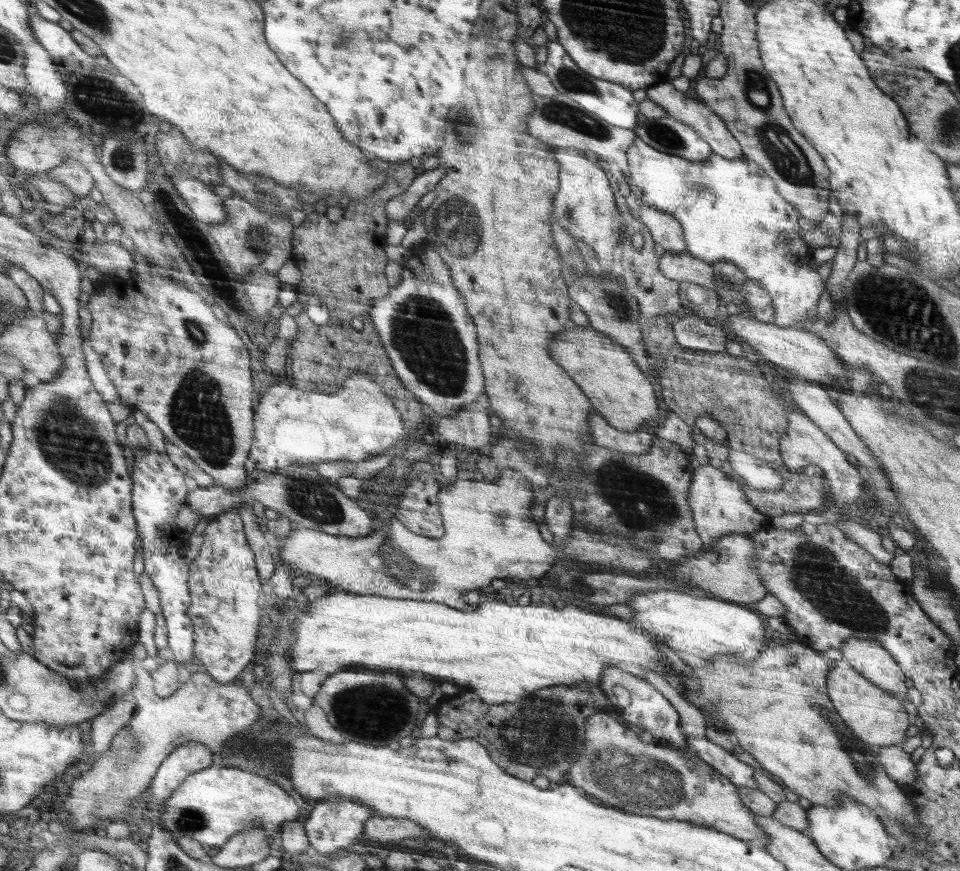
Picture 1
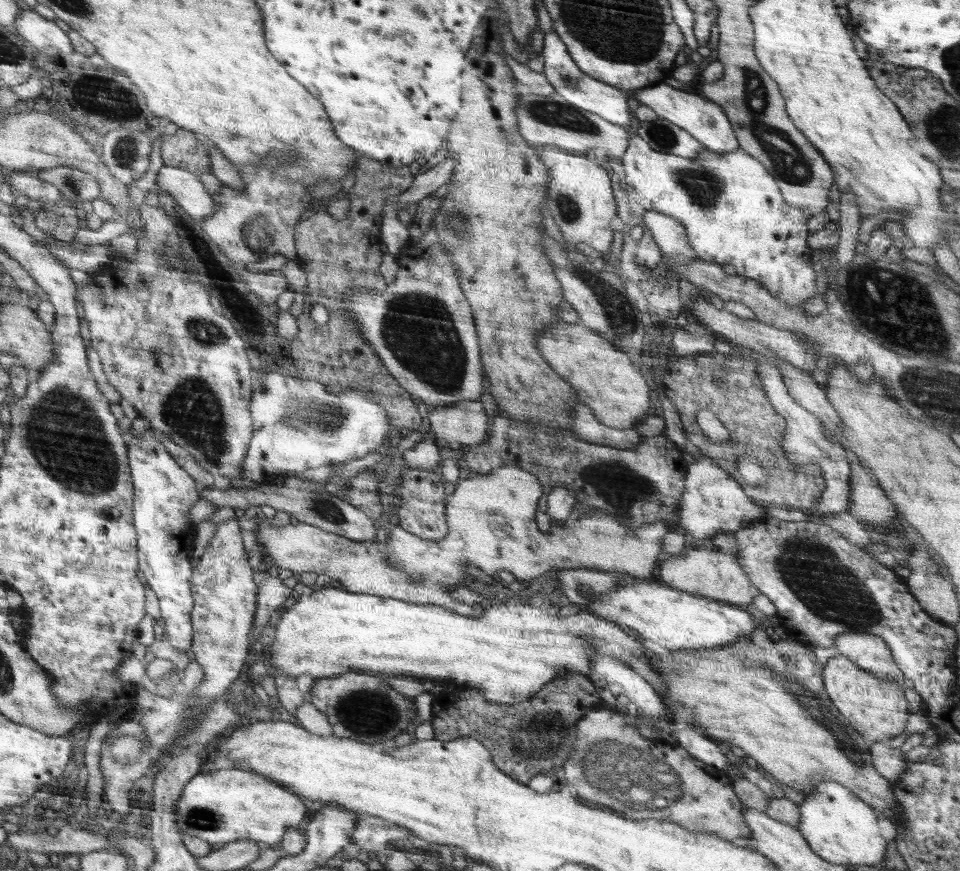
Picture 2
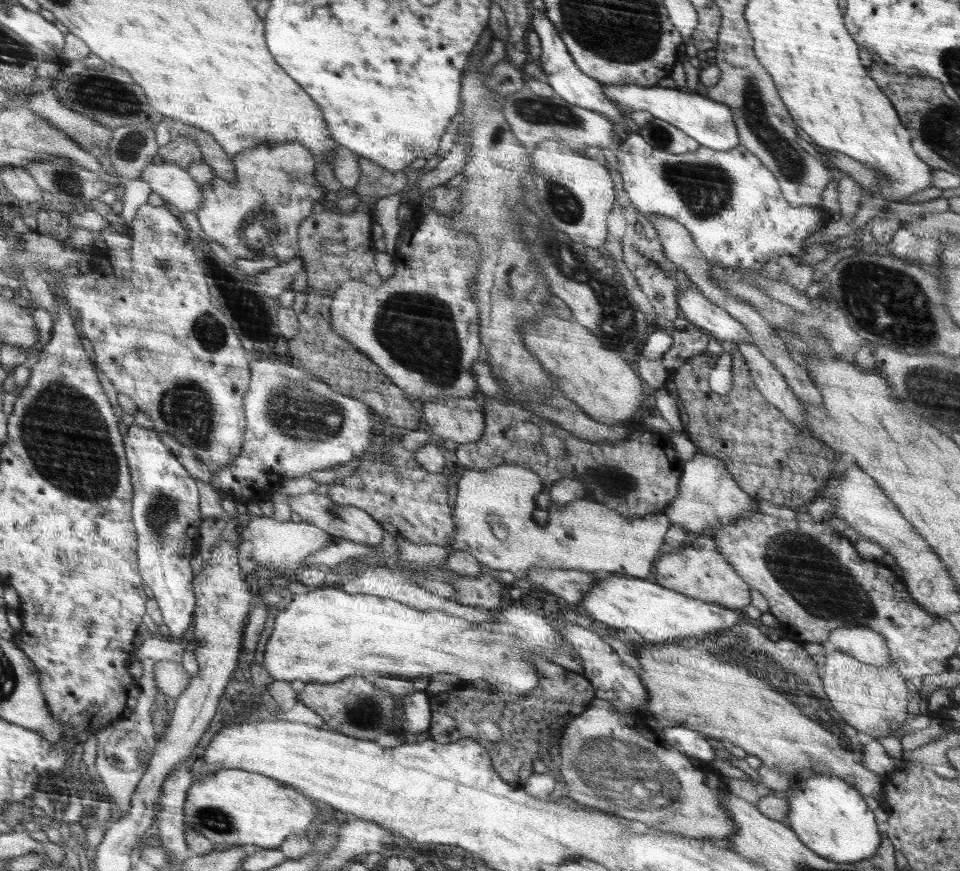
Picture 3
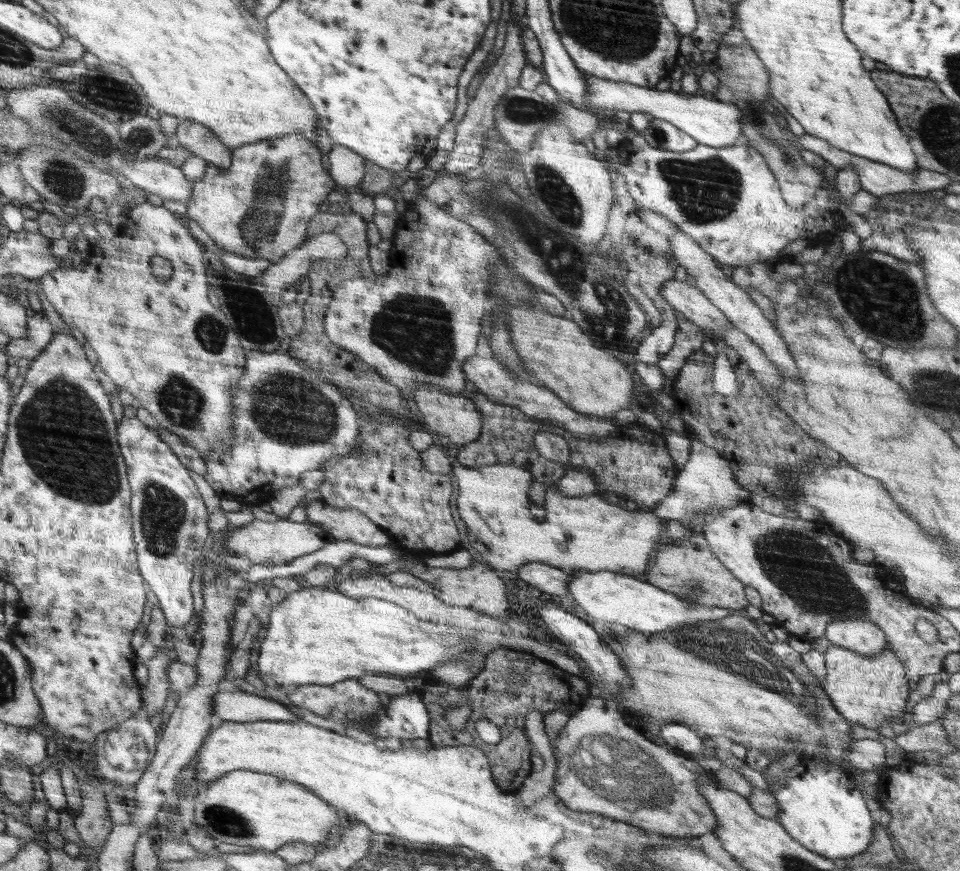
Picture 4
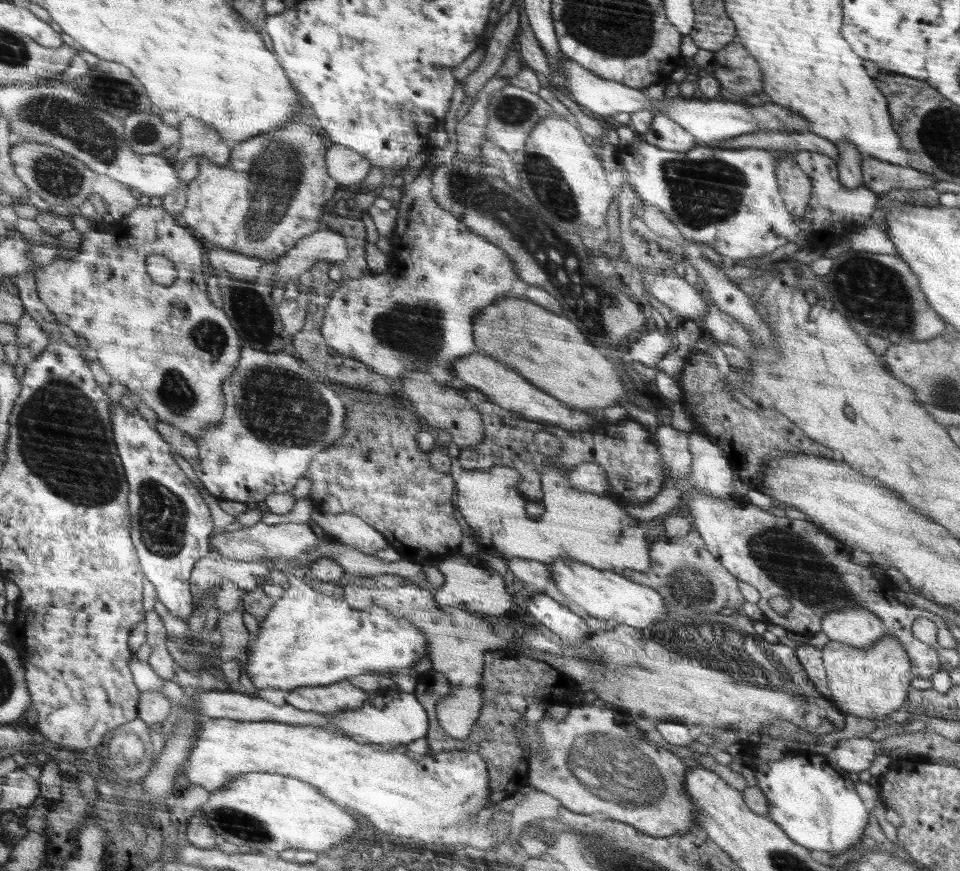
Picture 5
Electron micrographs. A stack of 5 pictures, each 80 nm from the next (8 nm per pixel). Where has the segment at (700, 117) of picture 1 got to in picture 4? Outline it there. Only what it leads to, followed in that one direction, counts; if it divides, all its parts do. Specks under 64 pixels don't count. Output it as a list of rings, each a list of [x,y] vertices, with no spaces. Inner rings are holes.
[[[581,71],[588,87],[585,96],[586,108],[593,111],[598,109],[615,109],[626,112],[650,113],[653,117],[671,122],[686,131],[696,142],[716,148],[732,146],[741,141],[743,124],[741,110],[732,103],[705,98],[703,94],[686,95],[674,93],[670,90],[659,92],[628,82],[612,82]]]

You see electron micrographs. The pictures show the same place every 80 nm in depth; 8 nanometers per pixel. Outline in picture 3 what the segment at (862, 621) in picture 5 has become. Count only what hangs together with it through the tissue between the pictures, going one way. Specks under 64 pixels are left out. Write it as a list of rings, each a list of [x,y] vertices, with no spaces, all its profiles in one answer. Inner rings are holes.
[[[865,626],[836,629],[828,642],[832,649],[848,653],[872,666],[886,666],[893,662],[884,635]]]

